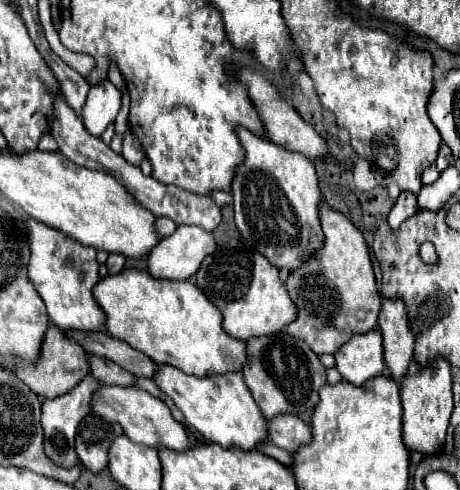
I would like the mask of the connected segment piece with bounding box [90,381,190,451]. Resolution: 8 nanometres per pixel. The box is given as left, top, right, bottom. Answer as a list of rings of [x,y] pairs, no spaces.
[[[100,381],[96,393],[92,395],[90,409],[98,417],[104,417],[108,423],[122,425],[124,435],[134,443],[142,443],[142,445],[148,445],[148,447],[164,445],[164,447],[174,449],[174,451],[184,451],[188,447],[188,443],[190,443],[188,435],[186,435],[186,429],[172,417],[168,405],[164,401],[152,397],[144,389],[108,385],[108,383]]]

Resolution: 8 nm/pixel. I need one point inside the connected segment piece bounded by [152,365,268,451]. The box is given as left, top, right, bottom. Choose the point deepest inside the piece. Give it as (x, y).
(220, 407)

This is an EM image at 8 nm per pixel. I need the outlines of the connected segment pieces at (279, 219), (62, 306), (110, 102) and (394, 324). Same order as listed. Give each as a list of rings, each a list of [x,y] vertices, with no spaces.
[[[236,127],[236,135],[244,149],[244,161],[234,171],[232,197],[234,219],[242,237],[260,251],[278,269],[296,269],[308,253],[314,253],[324,235],[318,219],[322,199],[318,177],[312,161],[300,153],[288,153],[282,145],[272,143],[244,127]]]
[[[26,219],[26,239],[30,245],[30,263],[28,263],[28,277],[34,283],[36,291],[46,303],[50,321],[58,325],[60,329],[82,329],[82,331],[104,331],[104,313],[98,307],[98,303],[92,297],[92,287],[98,283],[98,261],[96,261],[96,249],[88,245],[80,245],[78,241],[72,241],[72,237],[60,233],[58,229],[44,227],[36,219]]]
[[[102,81],[100,85],[90,87],[86,103],[82,107],[82,121],[88,133],[100,137],[106,131],[106,127],[116,121],[120,101],[122,95],[110,81]]]
[[[382,299],[382,311],[378,315],[378,331],[384,339],[384,363],[390,377],[402,383],[412,365],[414,335],[408,329],[408,317],[402,301]]]

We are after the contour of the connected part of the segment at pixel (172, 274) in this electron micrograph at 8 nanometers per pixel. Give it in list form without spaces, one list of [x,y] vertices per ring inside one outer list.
[[[178,225],[170,237],[160,239],[150,251],[148,273],[156,279],[188,279],[214,249],[212,233],[192,225]]]

